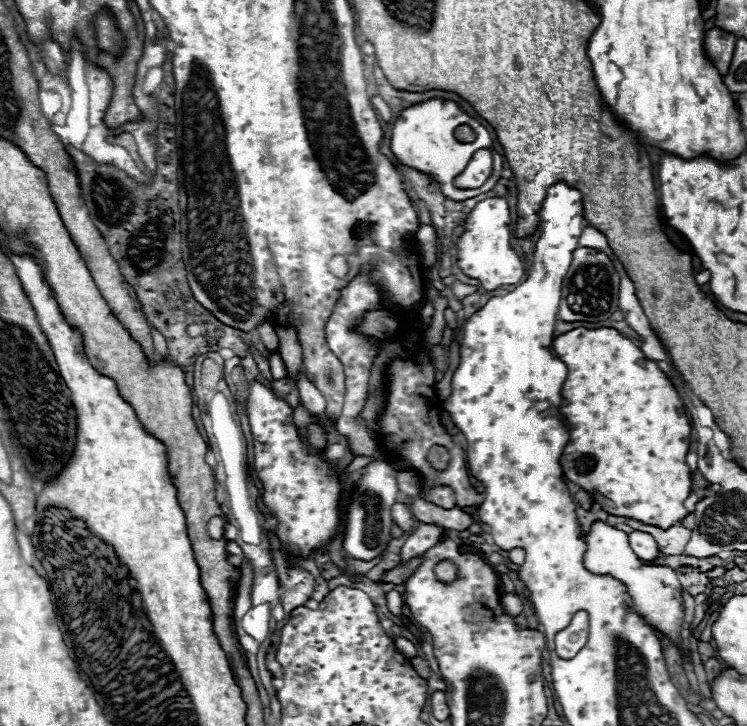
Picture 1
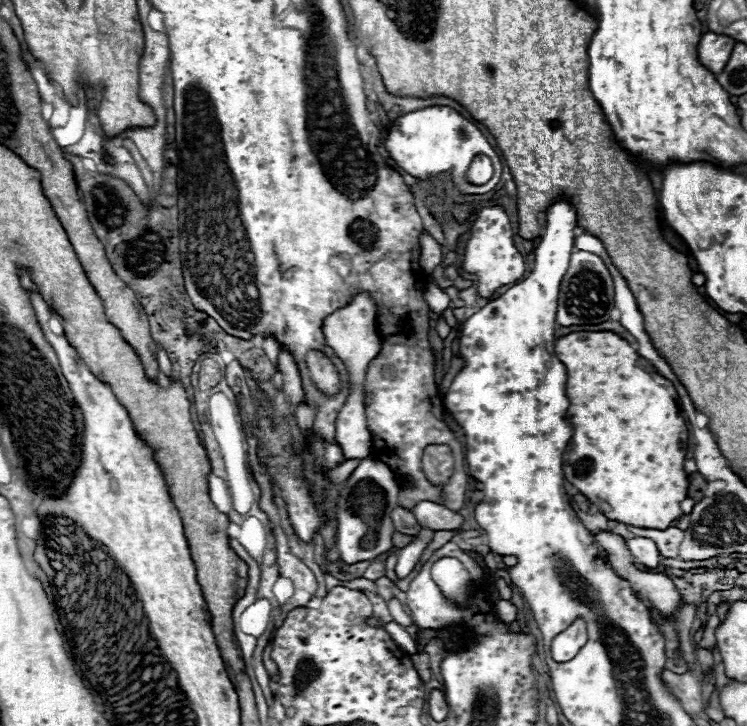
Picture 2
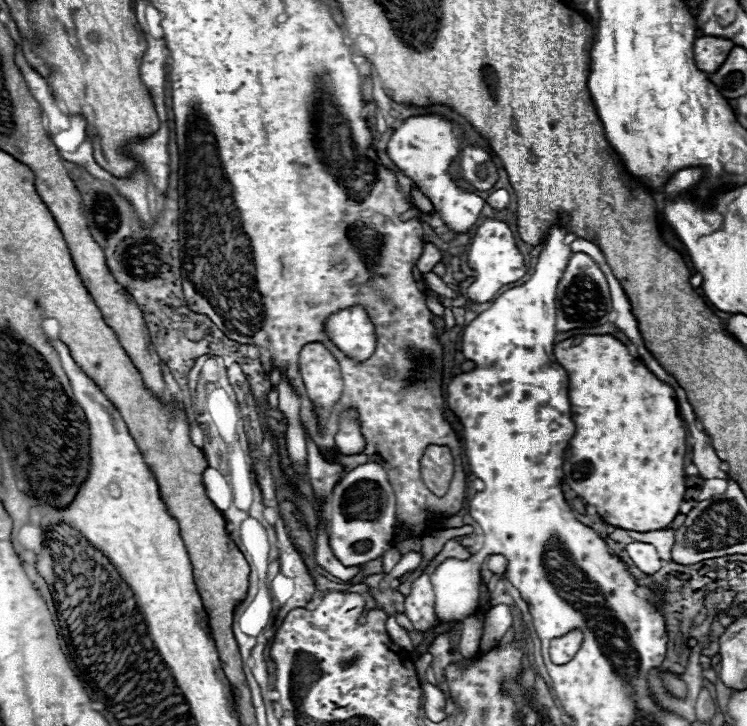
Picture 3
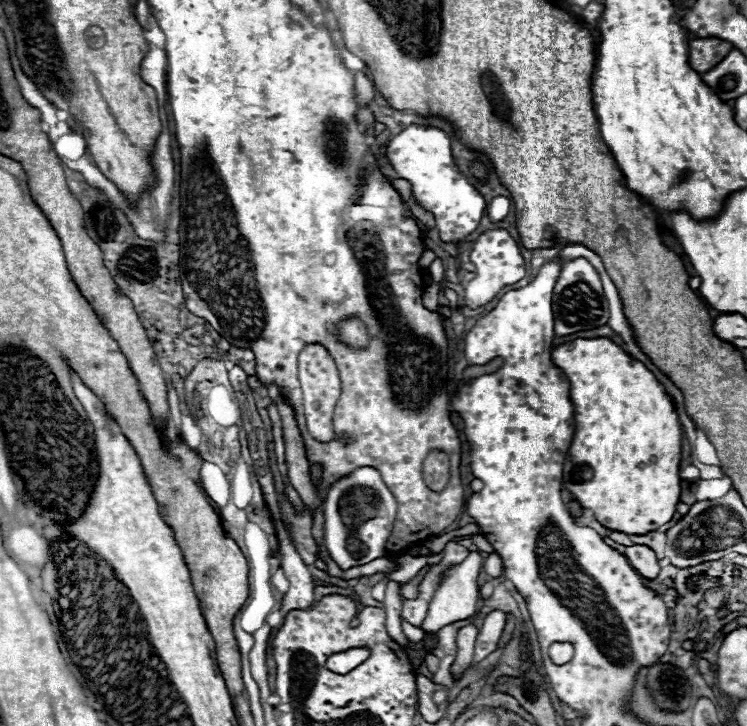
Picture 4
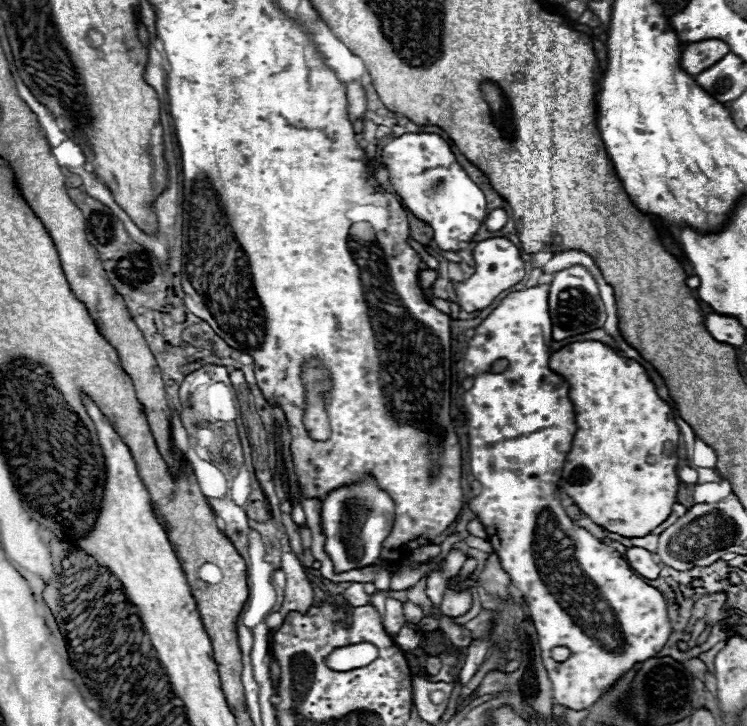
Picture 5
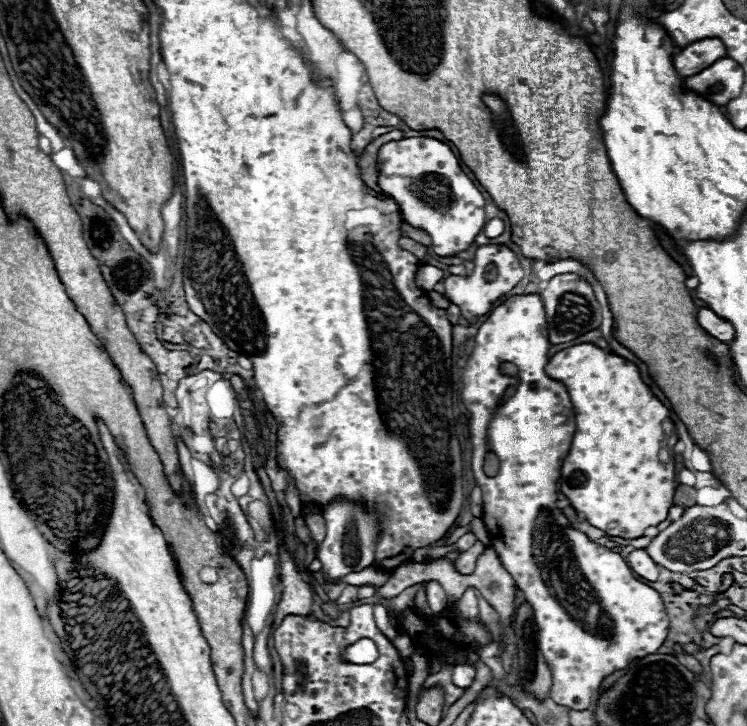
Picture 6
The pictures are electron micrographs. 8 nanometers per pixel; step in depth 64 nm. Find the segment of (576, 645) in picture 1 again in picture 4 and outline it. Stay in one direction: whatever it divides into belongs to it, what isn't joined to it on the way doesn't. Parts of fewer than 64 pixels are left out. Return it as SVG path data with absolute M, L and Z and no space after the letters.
M554 642L550 646L550 658L554 664L566 664L572 658L572 654L574 654L574 648L568 642Z

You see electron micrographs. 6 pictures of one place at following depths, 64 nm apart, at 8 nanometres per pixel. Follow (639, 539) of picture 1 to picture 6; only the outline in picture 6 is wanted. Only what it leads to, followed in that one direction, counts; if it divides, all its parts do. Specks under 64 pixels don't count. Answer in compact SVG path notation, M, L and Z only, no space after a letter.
M634 550L634 552L630 552L626 562L632 568L632 572L636 576L640 576L642 580L648 580L648 582L656 582L658 580L660 566L648 556L646 550Z

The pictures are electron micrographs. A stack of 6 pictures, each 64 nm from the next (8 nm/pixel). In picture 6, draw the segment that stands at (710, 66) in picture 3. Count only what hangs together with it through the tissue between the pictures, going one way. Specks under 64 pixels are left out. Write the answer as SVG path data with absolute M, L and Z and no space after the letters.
M704 38L704 40L688 44L682 52L678 52L672 64L676 72L682 78L686 78L686 76L694 76L702 72L704 68L708 68L710 64L714 64L716 60L724 56L726 56L726 46L720 38Z

